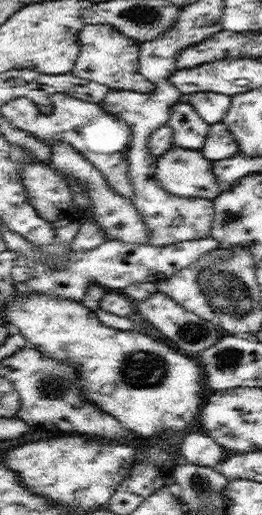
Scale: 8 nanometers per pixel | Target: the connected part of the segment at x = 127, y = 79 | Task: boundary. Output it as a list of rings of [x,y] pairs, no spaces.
[[[88,24],[82,33],[82,55],[75,66],[77,77],[107,85],[112,89],[151,93],[158,88],[154,81],[142,74],[142,46],[136,39],[121,33],[111,25]]]

